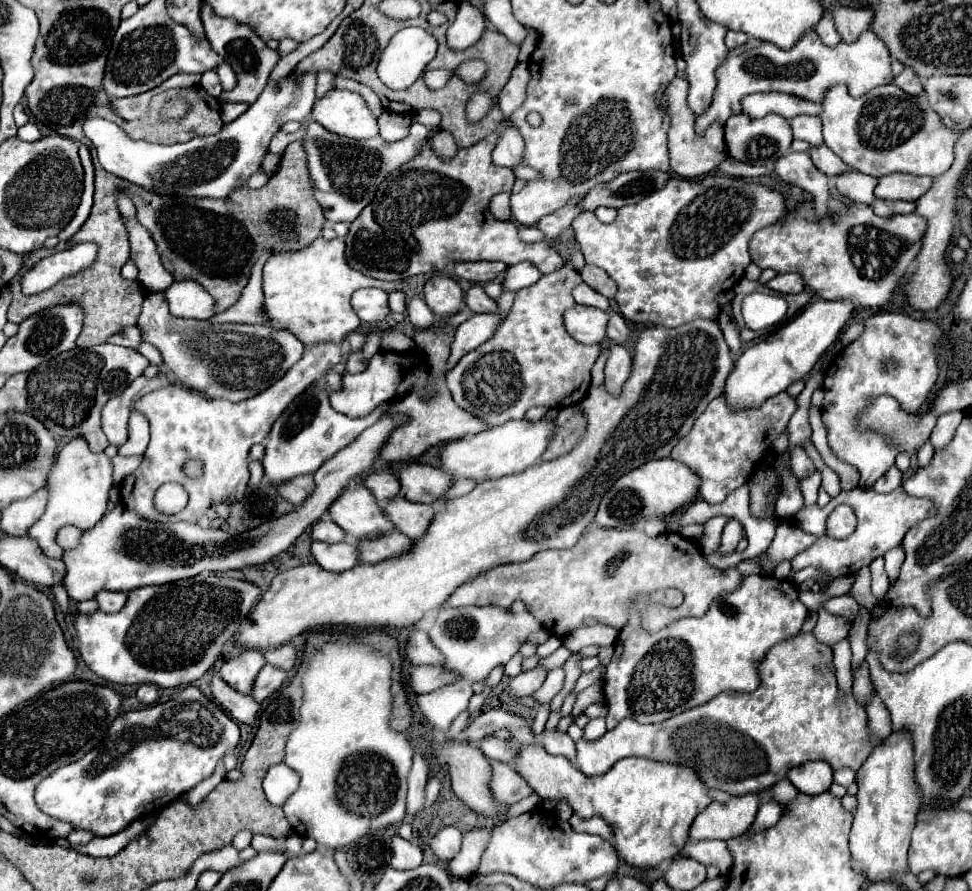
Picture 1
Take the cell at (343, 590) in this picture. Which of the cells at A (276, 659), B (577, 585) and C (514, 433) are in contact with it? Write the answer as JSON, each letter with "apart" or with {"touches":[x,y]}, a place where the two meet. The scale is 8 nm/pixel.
{"A":{"touches":[278,646]},"B":{"touches":[519,562]},"C":{"touches":[508,475]}}

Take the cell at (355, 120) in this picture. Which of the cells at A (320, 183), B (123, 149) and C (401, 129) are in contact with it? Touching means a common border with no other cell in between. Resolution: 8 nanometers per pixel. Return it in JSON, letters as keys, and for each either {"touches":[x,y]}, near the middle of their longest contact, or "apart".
{"A":{"touches":[340,135]},"B":{"touches":[312,108]},"C":{"touches":[377,126]}}

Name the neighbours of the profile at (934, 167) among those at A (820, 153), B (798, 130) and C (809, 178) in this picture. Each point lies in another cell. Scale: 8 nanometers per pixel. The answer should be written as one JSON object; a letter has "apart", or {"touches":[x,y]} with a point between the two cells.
{"A":{"touches":[837,155]},"B":{"touches":[822,127]},"C":"apart"}

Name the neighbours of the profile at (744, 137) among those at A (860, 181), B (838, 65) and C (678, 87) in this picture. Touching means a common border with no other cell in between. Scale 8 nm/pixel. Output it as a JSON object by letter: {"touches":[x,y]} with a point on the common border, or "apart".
{"A":"apart","B":{"touches":[731,116]},"C":{"touches":[724,141]}}

